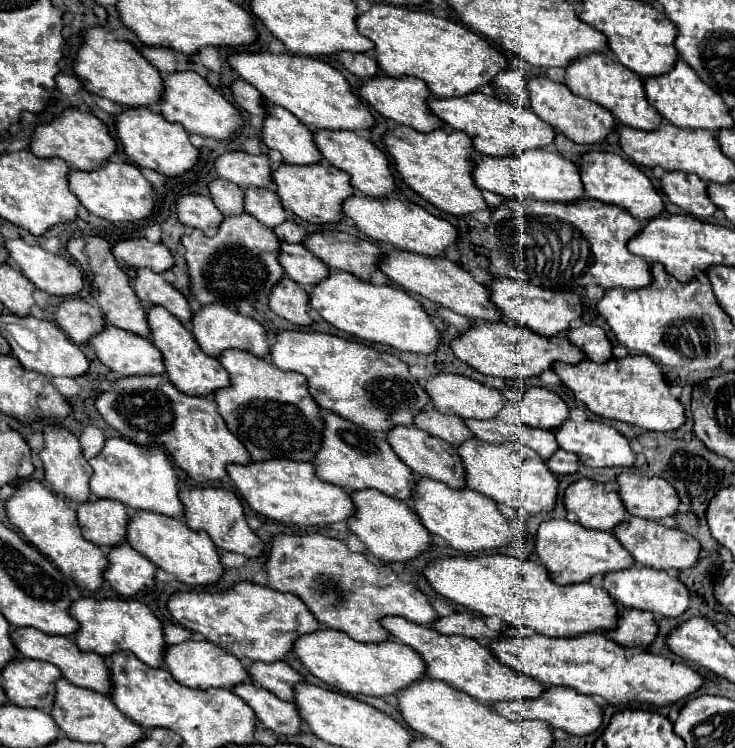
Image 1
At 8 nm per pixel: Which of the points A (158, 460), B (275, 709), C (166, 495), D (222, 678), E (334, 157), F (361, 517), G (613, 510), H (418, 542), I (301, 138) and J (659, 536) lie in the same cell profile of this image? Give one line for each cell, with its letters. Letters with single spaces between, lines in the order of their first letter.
A C
B
D
E
F H
G
I
J

